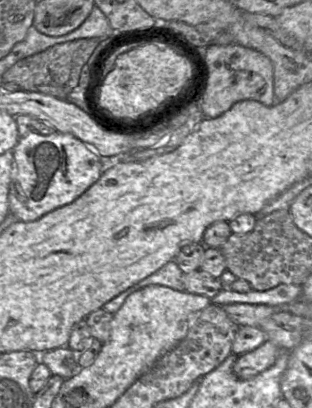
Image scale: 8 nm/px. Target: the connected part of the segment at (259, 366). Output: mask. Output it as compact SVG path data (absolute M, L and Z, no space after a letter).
M266 340L253 351L238 357L233 366L235 376L240 380L249 380L274 365L281 348L270 340Z

